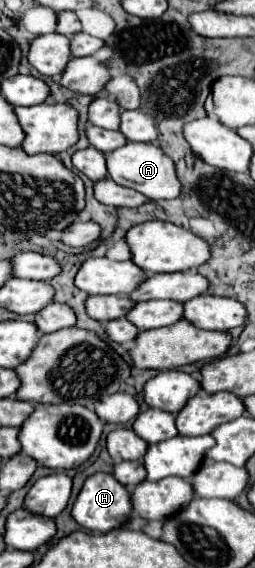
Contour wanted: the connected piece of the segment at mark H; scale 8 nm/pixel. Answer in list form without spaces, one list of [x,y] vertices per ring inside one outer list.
[[[96,472],[86,478],[82,490],[78,492],[74,504],[72,504],[72,518],[84,526],[90,532],[110,532],[114,528],[120,528],[132,514],[130,504],[130,492],[126,486],[122,486],[112,474]]]

